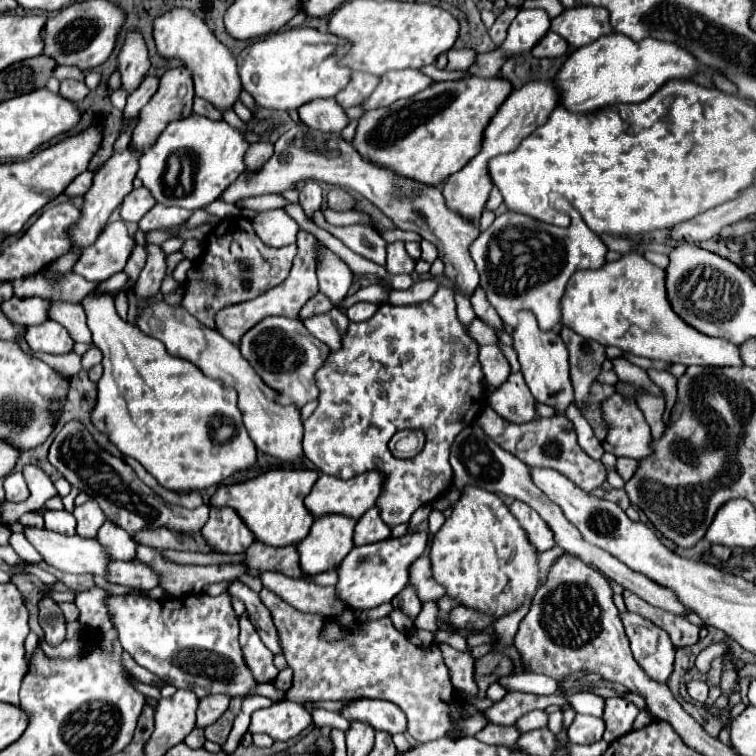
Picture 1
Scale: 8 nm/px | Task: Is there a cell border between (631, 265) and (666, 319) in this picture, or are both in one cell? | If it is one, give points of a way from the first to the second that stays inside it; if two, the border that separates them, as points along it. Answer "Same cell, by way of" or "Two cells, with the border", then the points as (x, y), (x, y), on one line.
Same cell, by way of (648, 290)

